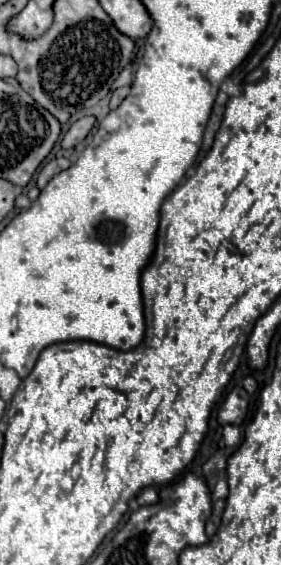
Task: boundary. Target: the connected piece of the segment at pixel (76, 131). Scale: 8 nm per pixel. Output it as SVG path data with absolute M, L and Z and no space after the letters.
M82 116L80 120L76 120L70 126L70 130L66 132L66 136L62 140L62 148L72 148L78 142L82 142L88 136L88 132L94 128L94 124L96 124L96 118L94 116Z

